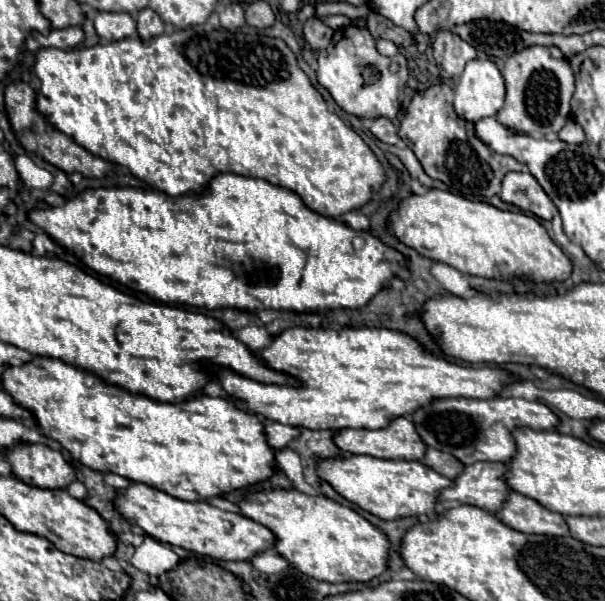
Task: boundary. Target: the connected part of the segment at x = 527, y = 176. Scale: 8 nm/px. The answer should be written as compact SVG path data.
M508 172L502 180L500 198L542 220L552 220L552 216L558 212L554 202L530 172Z

